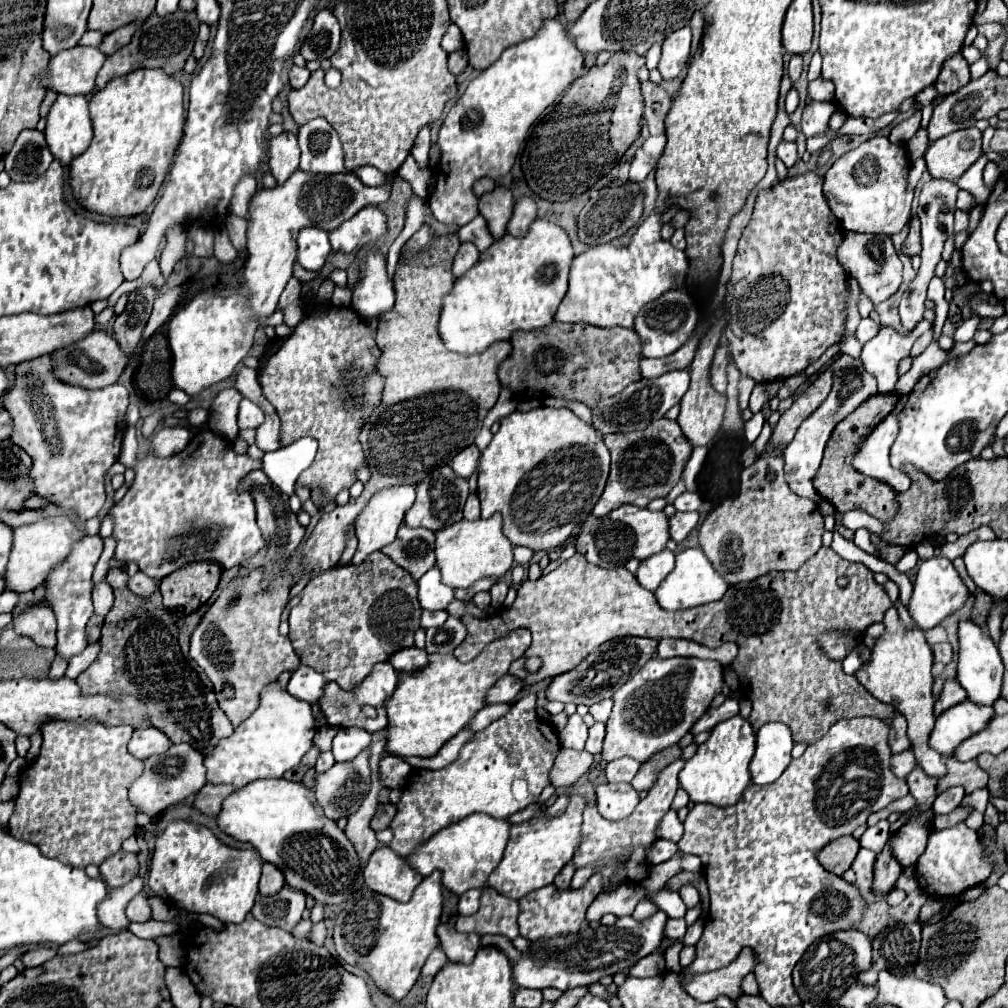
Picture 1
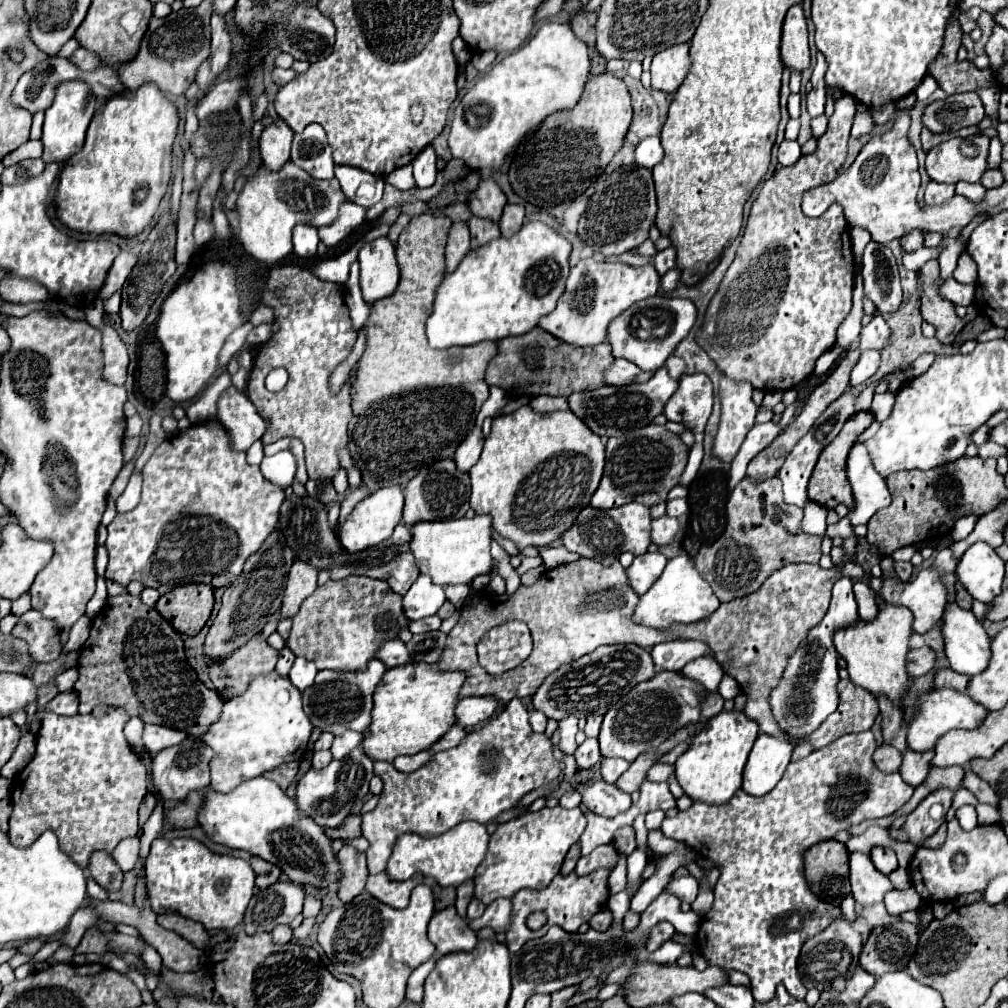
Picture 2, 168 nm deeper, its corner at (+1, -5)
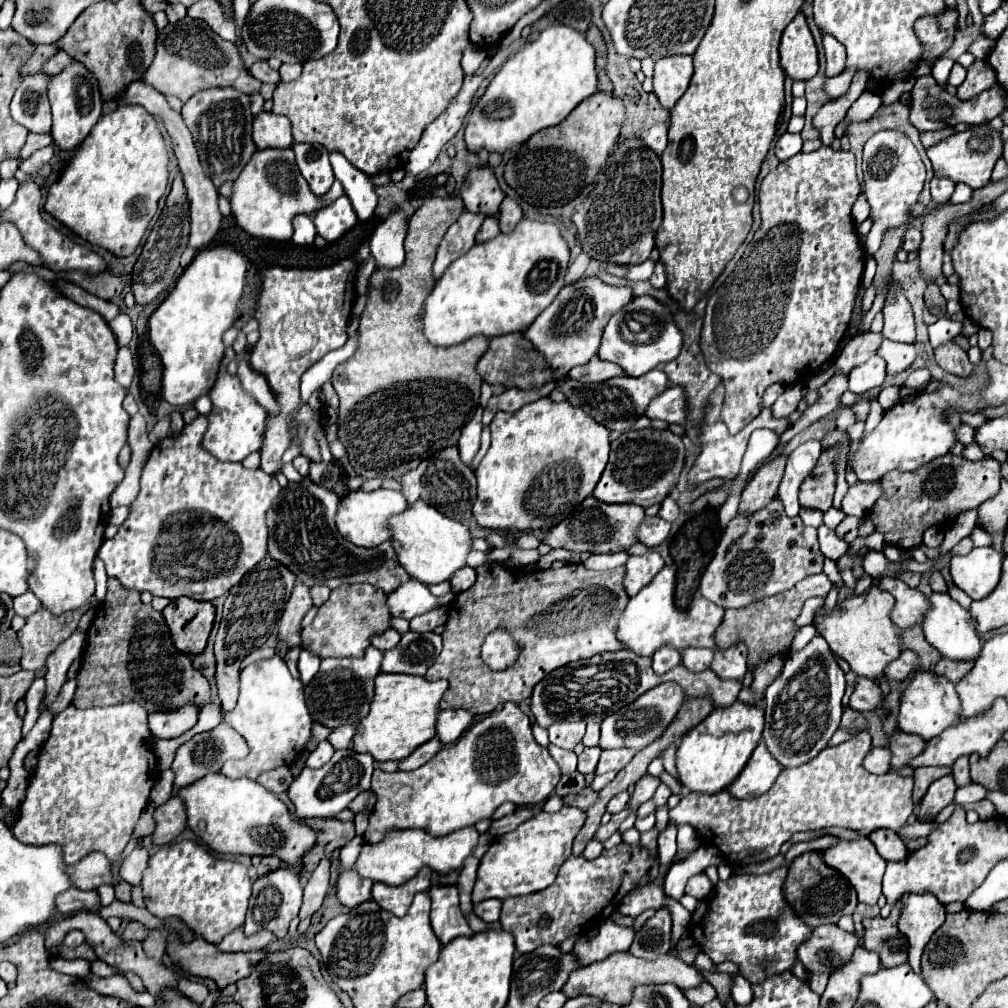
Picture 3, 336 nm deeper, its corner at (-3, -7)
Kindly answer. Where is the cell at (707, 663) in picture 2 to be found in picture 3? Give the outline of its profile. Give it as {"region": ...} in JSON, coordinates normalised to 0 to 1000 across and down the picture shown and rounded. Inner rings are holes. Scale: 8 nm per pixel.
{"region":[[[677,644],[677,660],[685,666],[698,666],[704,662],[708,648],[704,644]]]}

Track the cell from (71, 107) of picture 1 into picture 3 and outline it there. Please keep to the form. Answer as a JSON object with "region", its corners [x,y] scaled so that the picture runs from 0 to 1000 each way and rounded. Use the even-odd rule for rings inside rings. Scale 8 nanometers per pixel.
{"region":[[[71,61],[63,70],[50,76],[48,98],[52,104],[52,138],[60,148],[73,148],[95,124],[101,114],[101,96],[93,74],[77,61]]]}

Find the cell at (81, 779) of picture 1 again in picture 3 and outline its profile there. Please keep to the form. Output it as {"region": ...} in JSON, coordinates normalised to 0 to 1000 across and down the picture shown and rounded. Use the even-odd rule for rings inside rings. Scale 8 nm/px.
{"region":[[[137,695],[109,701],[77,703],[69,699],[52,715],[52,725],[38,747],[38,761],[28,777],[26,793],[12,820],[14,830],[26,838],[60,838],[65,858],[77,856],[91,844],[103,846],[115,854],[129,834],[131,822],[147,797],[149,783],[155,775],[155,751],[149,741],[149,723],[145,703]]]}

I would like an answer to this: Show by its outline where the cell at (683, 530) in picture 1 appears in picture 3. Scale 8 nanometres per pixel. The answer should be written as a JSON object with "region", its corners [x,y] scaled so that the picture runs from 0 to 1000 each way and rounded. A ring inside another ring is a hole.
{"region":[[[641,513],[637,523],[633,523],[633,537],[639,539],[643,545],[655,541],[665,529],[665,519],[655,513]]]}

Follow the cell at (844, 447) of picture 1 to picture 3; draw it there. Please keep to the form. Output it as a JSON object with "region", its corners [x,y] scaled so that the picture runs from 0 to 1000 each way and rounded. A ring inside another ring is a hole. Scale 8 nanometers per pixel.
{"region":[[[827,447],[815,449],[806,469],[794,481],[794,501],[802,505],[821,507],[825,503],[825,491],[829,481]]]}

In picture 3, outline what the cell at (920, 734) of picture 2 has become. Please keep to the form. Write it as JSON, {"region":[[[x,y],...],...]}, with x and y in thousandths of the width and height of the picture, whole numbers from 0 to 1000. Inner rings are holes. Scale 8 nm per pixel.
{"region":[[[913,664],[905,670],[901,682],[897,684],[897,688],[893,691],[891,723],[899,725],[899,727],[909,727],[917,735],[921,735],[921,733],[933,729],[938,721],[956,715],[954,711],[950,711],[950,703],[952,703],[952,697],[950,697],[950,688],[946,684],[946,678],[942,678],[935,670],[927,670],[925,666]]]}

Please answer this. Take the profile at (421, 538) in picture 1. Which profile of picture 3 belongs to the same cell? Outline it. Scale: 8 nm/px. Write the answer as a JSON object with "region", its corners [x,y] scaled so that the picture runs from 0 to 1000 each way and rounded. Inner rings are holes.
{"region":[[[300,473],[296,479],[286,479],[264,509],[266,551],[286,563],[296,578],[304,582],[325,580],[327,584],[333,584],[339,578],[365,578],[383,590],[389,588],[397,578],[407,574],[395,559],[389,539],[383,537],[371,545],[351,543],[333,525],[331,511],[335,499],[337,493],[331,487],[313,481],[308,473]]]}

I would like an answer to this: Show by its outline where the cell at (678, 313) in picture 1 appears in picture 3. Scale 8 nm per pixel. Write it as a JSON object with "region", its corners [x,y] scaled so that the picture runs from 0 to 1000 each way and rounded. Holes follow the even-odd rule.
{"region":[[[629,295],[621,305],[617,305],[617,309],[605,314],[603,322],[599,324],[593,356],[615,362],[621,372],[635,374],[645,366],[671,356],[675,346],[677,330],[669,322],[665,309],[647,295]]]}

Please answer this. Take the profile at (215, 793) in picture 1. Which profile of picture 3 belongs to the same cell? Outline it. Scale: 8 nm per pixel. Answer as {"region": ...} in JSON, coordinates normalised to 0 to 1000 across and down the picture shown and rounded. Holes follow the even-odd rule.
{"region":[[[169,791],[163,799],[153,805],[153,826],[151,838],[165,838],[173,834],[185,822],[185,803],[179,791]]]}

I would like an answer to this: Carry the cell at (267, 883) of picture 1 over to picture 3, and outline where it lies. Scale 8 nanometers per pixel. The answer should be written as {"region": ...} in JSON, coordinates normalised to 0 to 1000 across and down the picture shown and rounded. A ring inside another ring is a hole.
{"region":[[[252,848],[250,850],[250,858],[254,860],[256,868],[266,868],[268,864],[278,860],[278,852],[276,850],[262,850],[262,848]]]}

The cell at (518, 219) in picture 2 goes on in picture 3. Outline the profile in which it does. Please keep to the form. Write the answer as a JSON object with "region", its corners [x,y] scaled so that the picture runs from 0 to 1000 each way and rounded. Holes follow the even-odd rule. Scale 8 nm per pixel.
{"region":[[[500,195],[498,199],[498,205],[496,205],[496,211],[494,211],[494,219],[496,219],[496,229],[498,231],[506,231],[514,219],[518,217],[518,205],[506,197],[506,195]]]}

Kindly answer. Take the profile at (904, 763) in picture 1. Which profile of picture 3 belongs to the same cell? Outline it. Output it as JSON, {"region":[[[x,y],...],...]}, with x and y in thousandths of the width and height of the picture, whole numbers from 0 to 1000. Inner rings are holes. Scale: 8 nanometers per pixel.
{"region":[[[865,741],[855,757],[859,765],[875,769],[883,765],[883,743],[881,741]]]}

